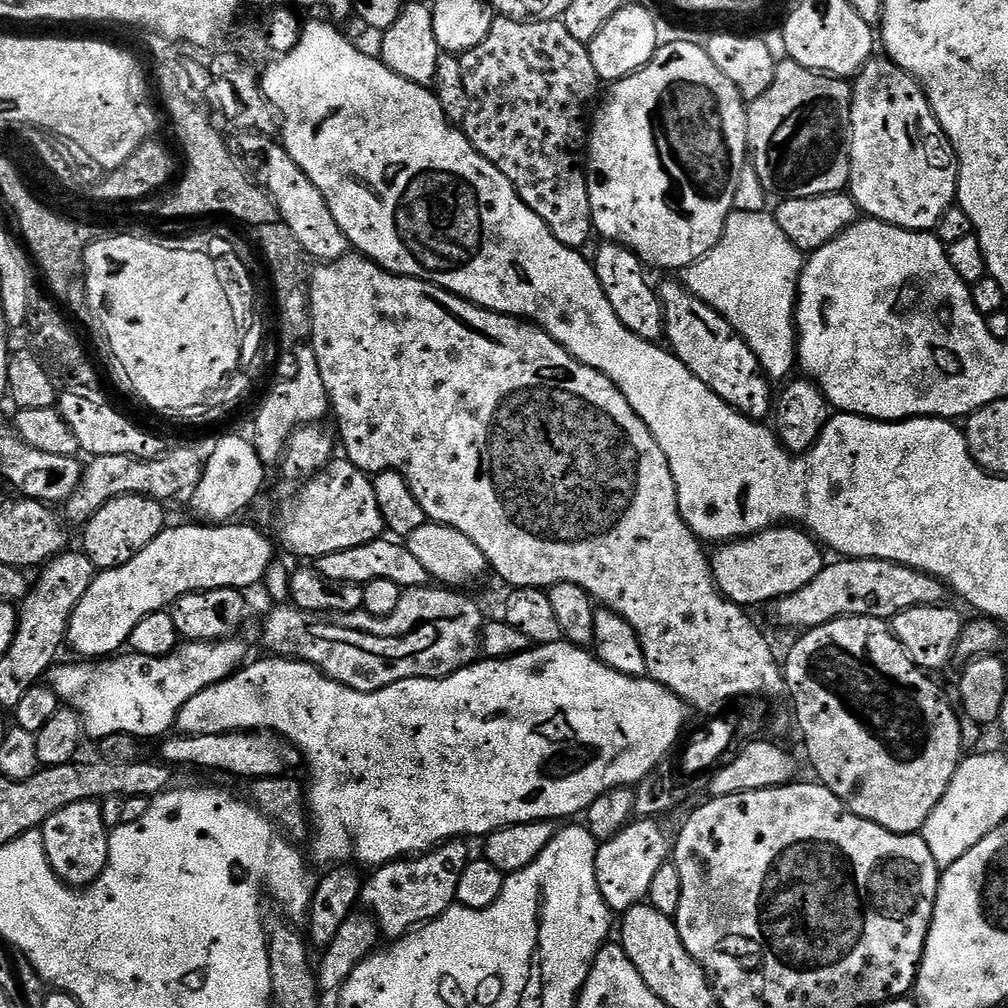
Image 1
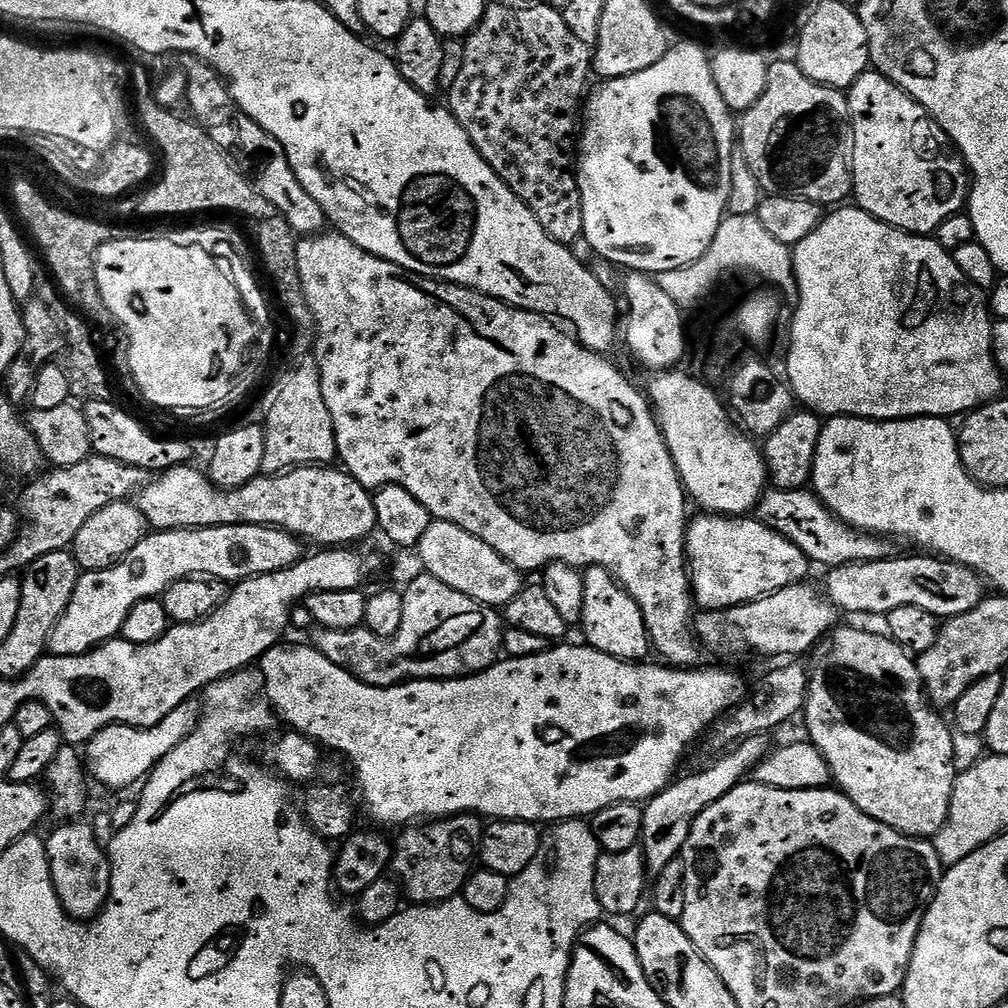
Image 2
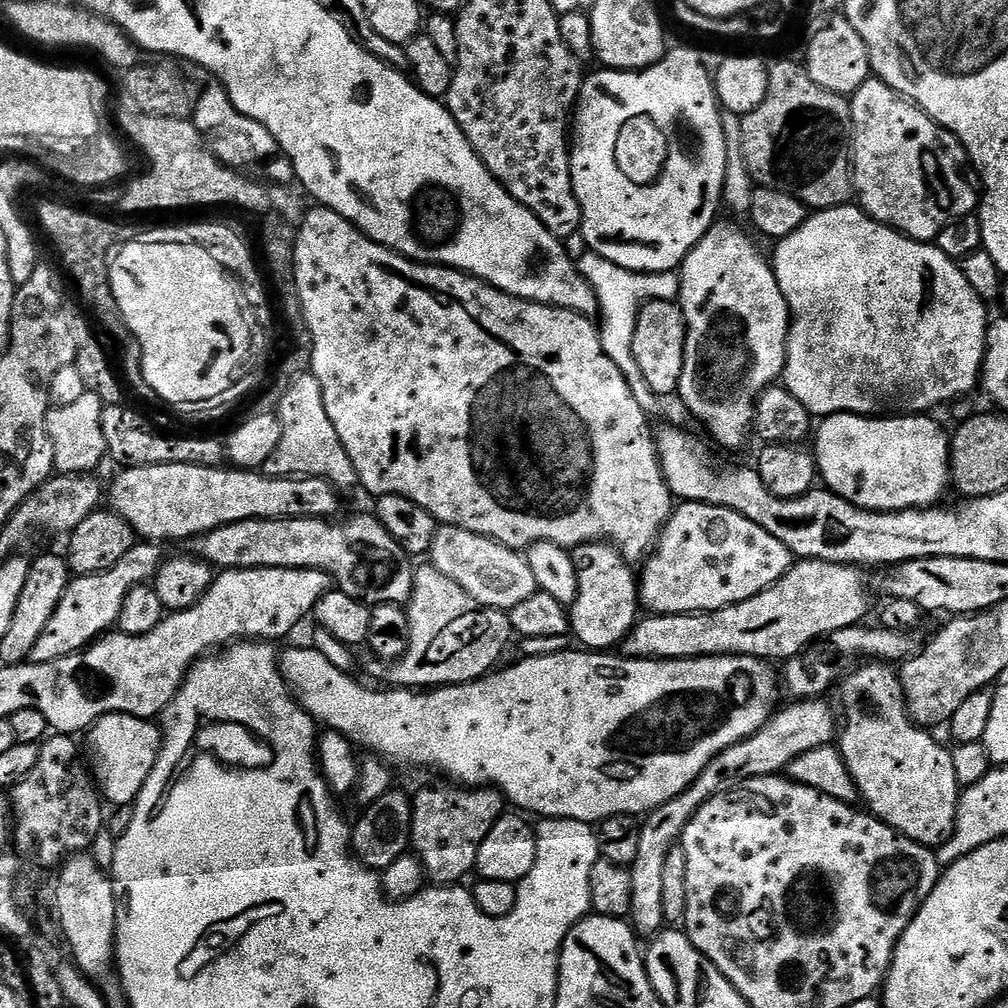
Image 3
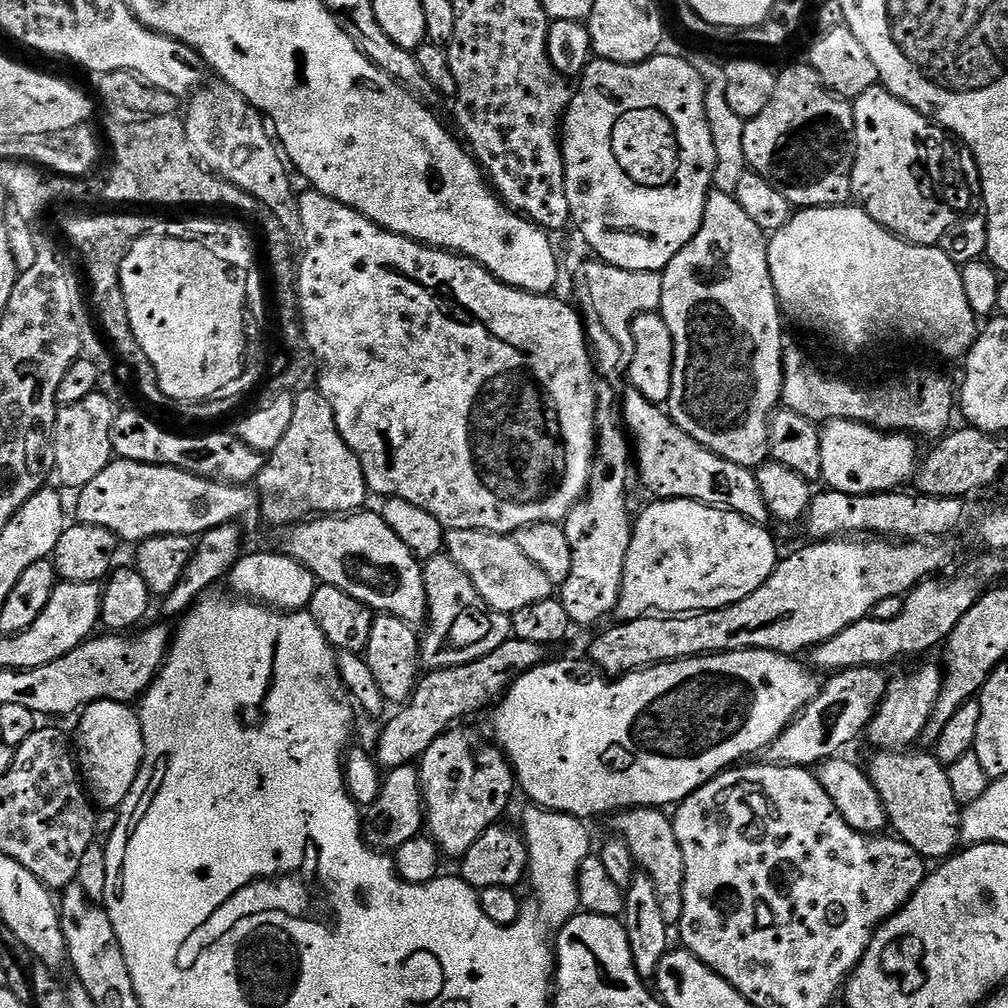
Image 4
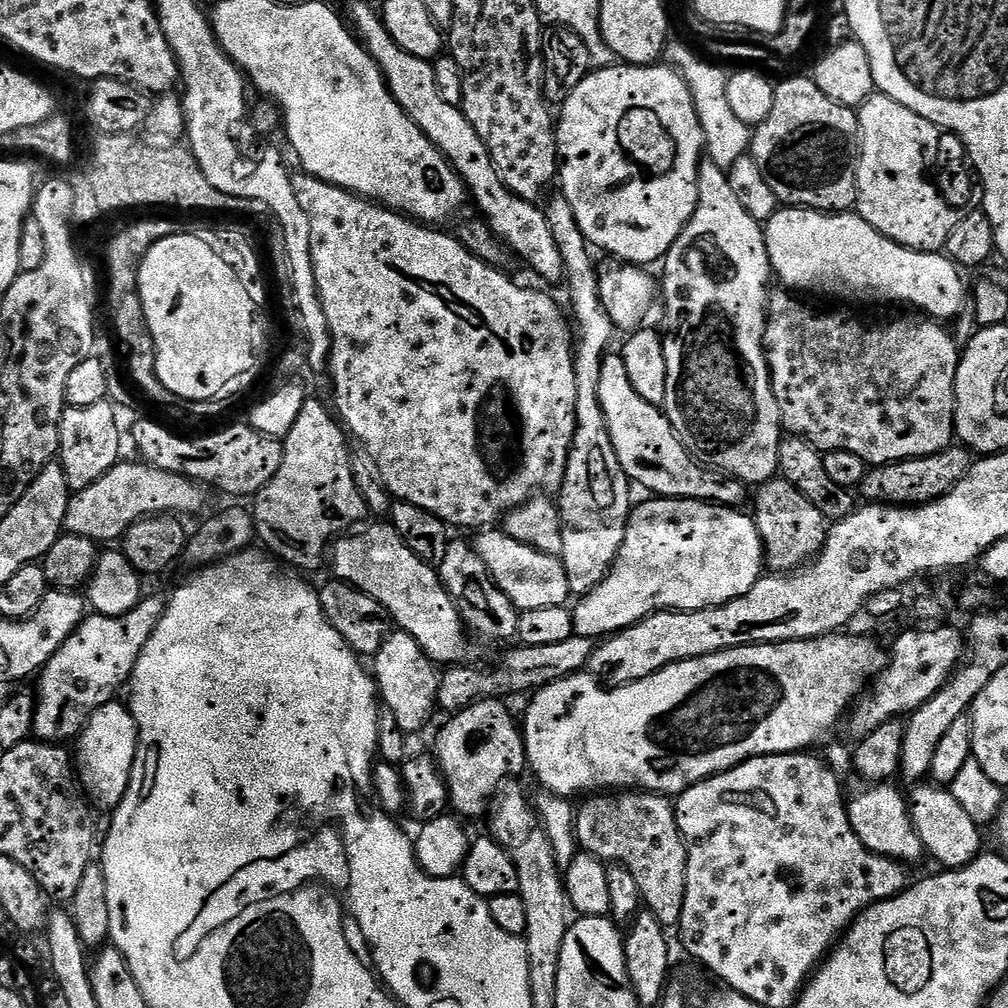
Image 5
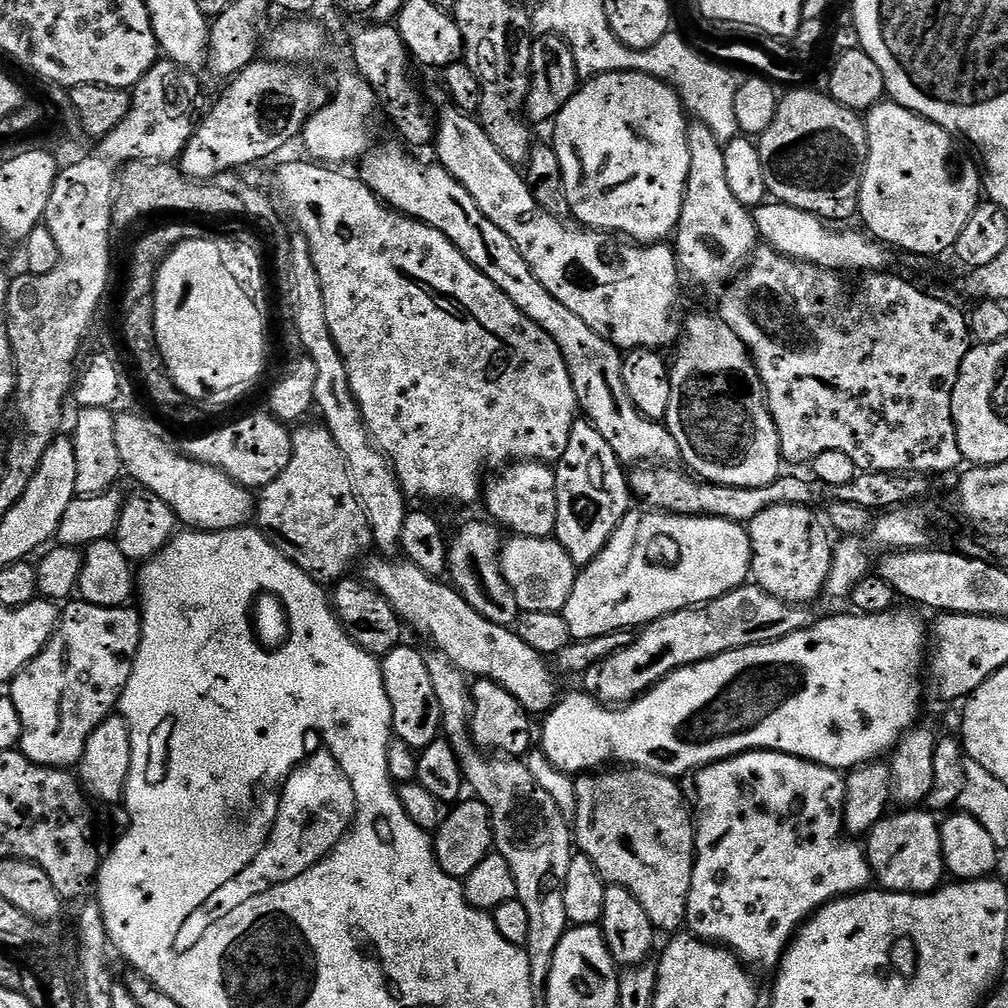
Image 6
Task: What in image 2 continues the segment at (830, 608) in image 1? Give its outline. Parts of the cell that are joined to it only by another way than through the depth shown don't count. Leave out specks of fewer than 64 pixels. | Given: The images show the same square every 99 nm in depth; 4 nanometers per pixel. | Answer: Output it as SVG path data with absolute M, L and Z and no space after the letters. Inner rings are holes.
M896 554L887 560L847 564L831 569L827 573L826 599L841 613L861 612L864 616L880 618L887 617L890 610L898 610L898 606L918 606L918 610L926 610L938 618L947 618L966 614L985 599L985 581L973 568L931 554L912 555L916 556Z

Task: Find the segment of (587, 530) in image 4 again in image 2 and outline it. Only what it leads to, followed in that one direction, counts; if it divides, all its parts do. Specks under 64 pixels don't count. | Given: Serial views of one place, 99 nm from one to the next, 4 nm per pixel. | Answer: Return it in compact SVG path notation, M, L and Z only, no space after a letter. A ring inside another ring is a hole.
M586 568L583 569L582 575L584 578L584 595L582 597L582 618L578 628L579 631L584 631L583 643L602 654L610 654L610 658L618 658L629 662L647 661L650 656L648 627L642 618L642 610L638 606L638 602L634 602L634 598L630 598L626 589L604 568Z

